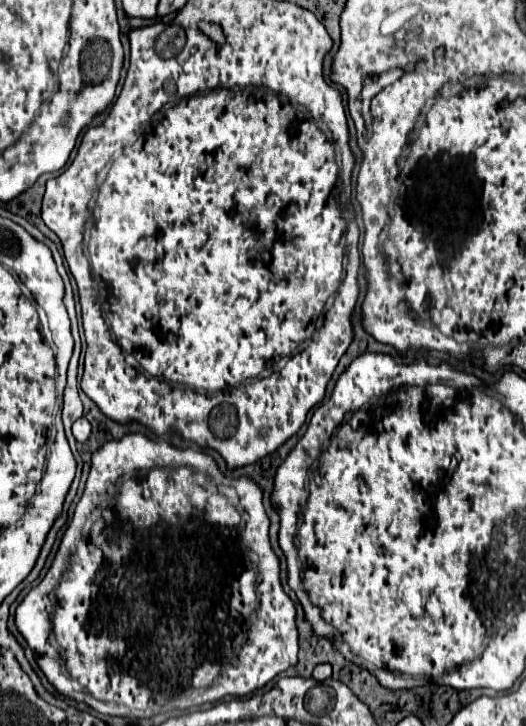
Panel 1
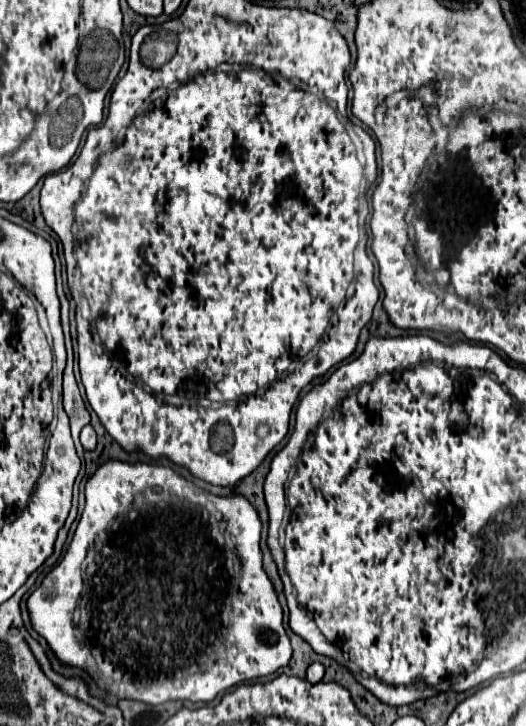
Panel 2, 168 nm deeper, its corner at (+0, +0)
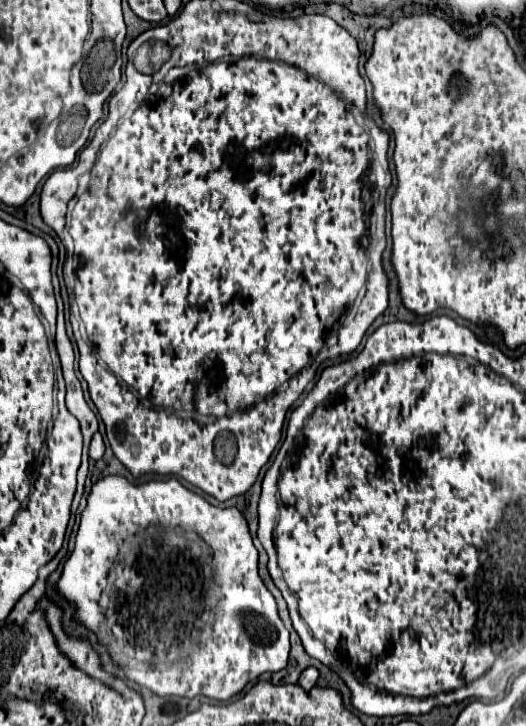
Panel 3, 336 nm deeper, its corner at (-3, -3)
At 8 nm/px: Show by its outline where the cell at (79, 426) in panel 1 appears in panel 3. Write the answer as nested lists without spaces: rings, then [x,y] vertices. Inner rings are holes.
[[[97,432],[97,434],[93,436],[93,440],[91,440],[91,448],[89,448],[89,456],[91,456],[93,460],[101,460],[103,452],[105,452],[105,444],[103,444],[103,438],[101,438],[101,434]]]

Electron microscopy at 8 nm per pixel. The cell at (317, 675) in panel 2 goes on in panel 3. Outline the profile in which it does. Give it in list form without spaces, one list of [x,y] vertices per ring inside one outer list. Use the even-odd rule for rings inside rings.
[[[305,668],[303,672],[301,672],[301,676],[299,676],[299,686],[303,688],[303,690],[311,690],[313,686],[315,686],[315,682],[317,682],[317,678],[319,678],[319,672],[317,672],[317,668]]]

